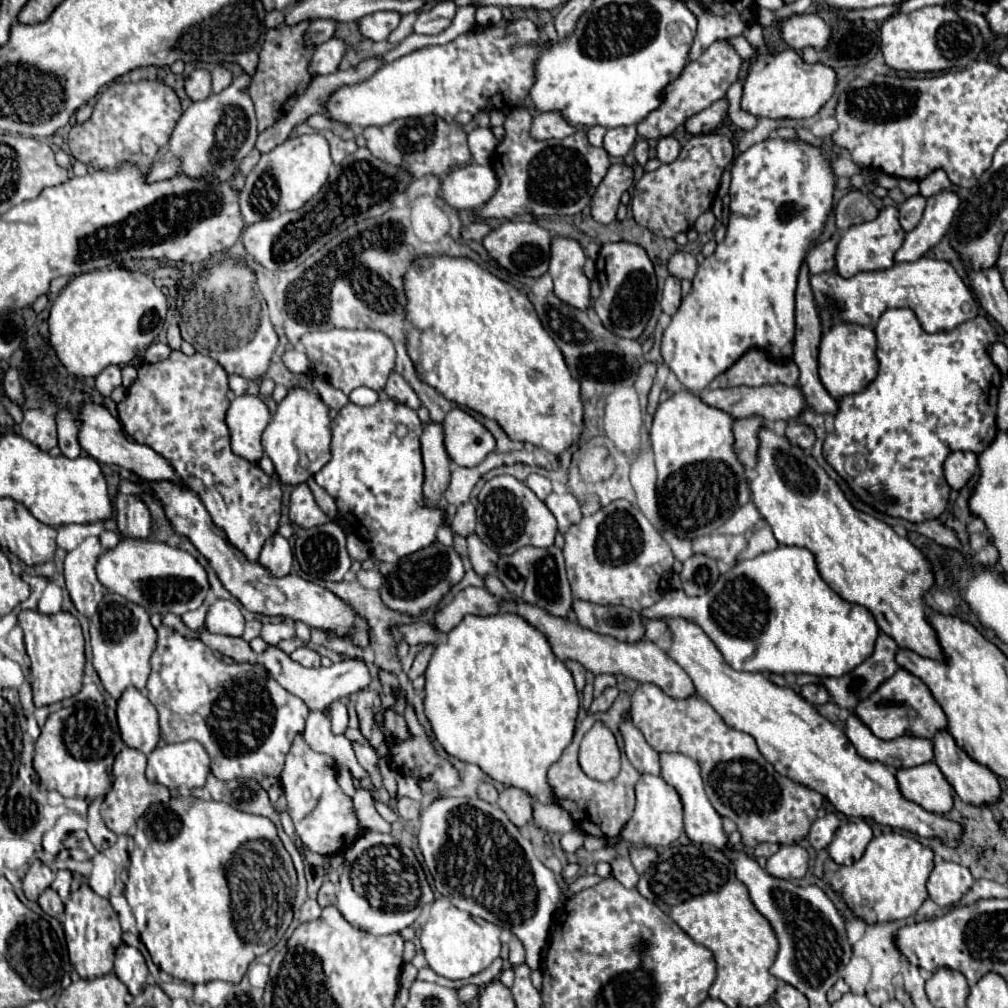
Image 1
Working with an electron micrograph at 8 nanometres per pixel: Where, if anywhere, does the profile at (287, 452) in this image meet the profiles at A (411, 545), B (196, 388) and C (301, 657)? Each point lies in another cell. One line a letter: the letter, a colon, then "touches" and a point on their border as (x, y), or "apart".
A: touches (330, 448)
B: touches (279, 479)
C: apart

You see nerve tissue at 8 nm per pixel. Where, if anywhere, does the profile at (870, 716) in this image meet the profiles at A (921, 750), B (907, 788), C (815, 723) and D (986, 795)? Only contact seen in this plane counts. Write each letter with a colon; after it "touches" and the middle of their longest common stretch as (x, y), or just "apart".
A: touches (891, 738)
B: apart
C: apart
D: touches (938, 731)

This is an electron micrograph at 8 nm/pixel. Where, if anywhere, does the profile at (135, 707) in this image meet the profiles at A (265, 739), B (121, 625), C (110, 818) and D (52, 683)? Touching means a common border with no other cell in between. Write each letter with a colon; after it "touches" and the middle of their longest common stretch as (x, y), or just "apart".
A: touches (155, 709)
B: touches (127, 688)
C: touches (137, 749)
D: apart

